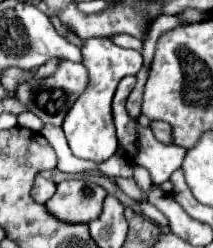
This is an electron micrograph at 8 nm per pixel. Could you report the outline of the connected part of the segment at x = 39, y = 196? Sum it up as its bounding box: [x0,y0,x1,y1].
[32,176,56,204]

